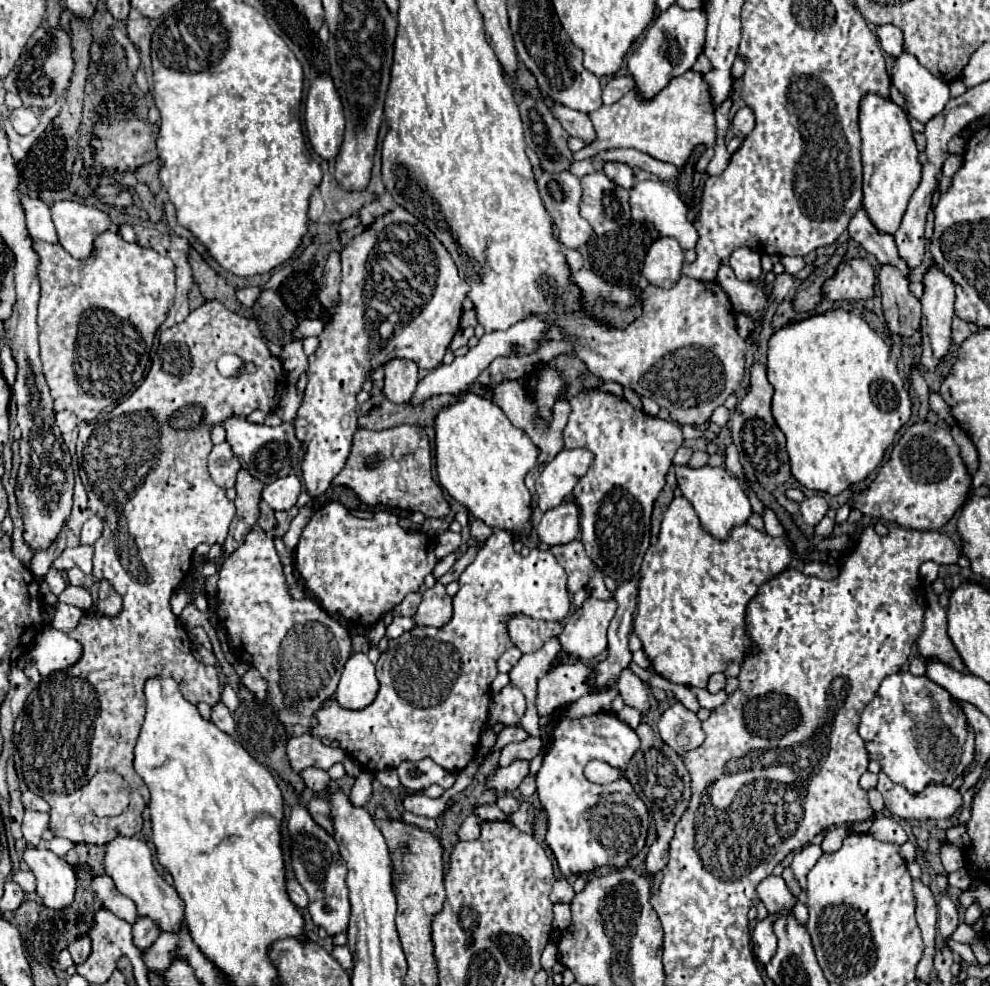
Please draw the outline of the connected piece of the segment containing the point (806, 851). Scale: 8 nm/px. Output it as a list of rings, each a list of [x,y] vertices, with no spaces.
[[[810,843],[810,845],[802,847],[802,849],[794,855],[794,861],[792,861],[790,867],[792,867],[794,875],[798,877],[802,889],[807,888],[806,875],[808,875],[808,871],[816,865],[816,861],[820,859],[820,855],[822,855],[822,849],[820,849],[820,845],[816,845],[816,843]]]

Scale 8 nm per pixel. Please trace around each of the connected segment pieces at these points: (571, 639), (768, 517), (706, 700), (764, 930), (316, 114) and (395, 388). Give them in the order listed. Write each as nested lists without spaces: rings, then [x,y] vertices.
[[[588,597],[584,605],[568,617],[564,631],[558,635],[562,649],[578,659],[594,659],[606,651],[606,631],[616,613],[616,601]]]
[[[764,511],[764,529],[766,529],[766,533],[768,535],[784,535],[784,527],[780,525],[780,521],[776,519],[776,515],[774,515],[774,511]]]
[[[690,687],[690,691],[698,697],[698,703],[700,703],[700,707],[706,707],[706,709],[716,709],[718,705],[722,705],[724,701],[726,701],[726,691],[722,689],[722,691],[718,691],[718,693],[710,693],[708,689],[692,689]]]
[[[766,917],[752,931],[752,947],[754,947],[756,957],[762,963],[768,963],[776,953],[776,935],[774,935],[774,929],[772,929],[774,919],[776,917]]]
[[[328,73],[312,79],[306,97],[304,121],[314,151],[332,161],[338,153],[338,145],[342,143],[344,111],[338,91],[334,89],[334,81]]]
[[[392,359],[386,365],[386,379],[384,379],[384,395],[392,403],[406,403],[414,395],[418,385],[418,367],[414,361],[408,359]]]

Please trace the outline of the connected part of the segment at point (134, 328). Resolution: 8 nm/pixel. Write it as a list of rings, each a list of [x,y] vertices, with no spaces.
[[[110,231],[96,239],[92,257],[84,261],[64,257],[66,251],[58,243],[34,241],[34,249],[40,253],[38,277],[42,285],[38,305],[40,359],[54,399],[54,411],[68,409],[76,413],[80,421],[90,423],[106,407],[120,403],[130,395],[136,383],[144,377],[150,363],[154,333],[166,321],[174,303],[174,263],[168,257],[158,255],[154,249],[128,243],[118,233]]]

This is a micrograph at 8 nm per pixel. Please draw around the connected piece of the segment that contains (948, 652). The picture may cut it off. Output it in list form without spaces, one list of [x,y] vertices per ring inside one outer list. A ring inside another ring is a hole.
[[[928,589],[924,631],[918,637],[918,651],[924,659],[938,657],[942,663],[954,667],[960,673],[966,673],[966,665],[962,665],[962,657],[958,657],[958,651],[946,633],[946,613],[938,605],[938,597],[932,589]]]

